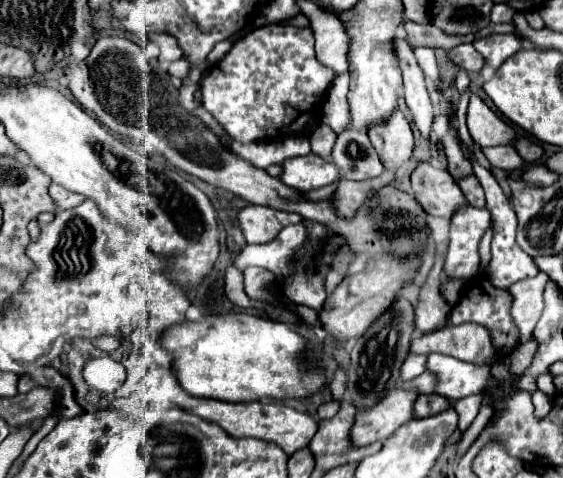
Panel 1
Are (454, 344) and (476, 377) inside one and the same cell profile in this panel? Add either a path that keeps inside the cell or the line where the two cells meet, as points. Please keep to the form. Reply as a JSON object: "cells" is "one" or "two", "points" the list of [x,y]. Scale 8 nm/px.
{"cells":"two","points":[[427,355],[437,352],[475,364],[476,366],[490,366]]}

